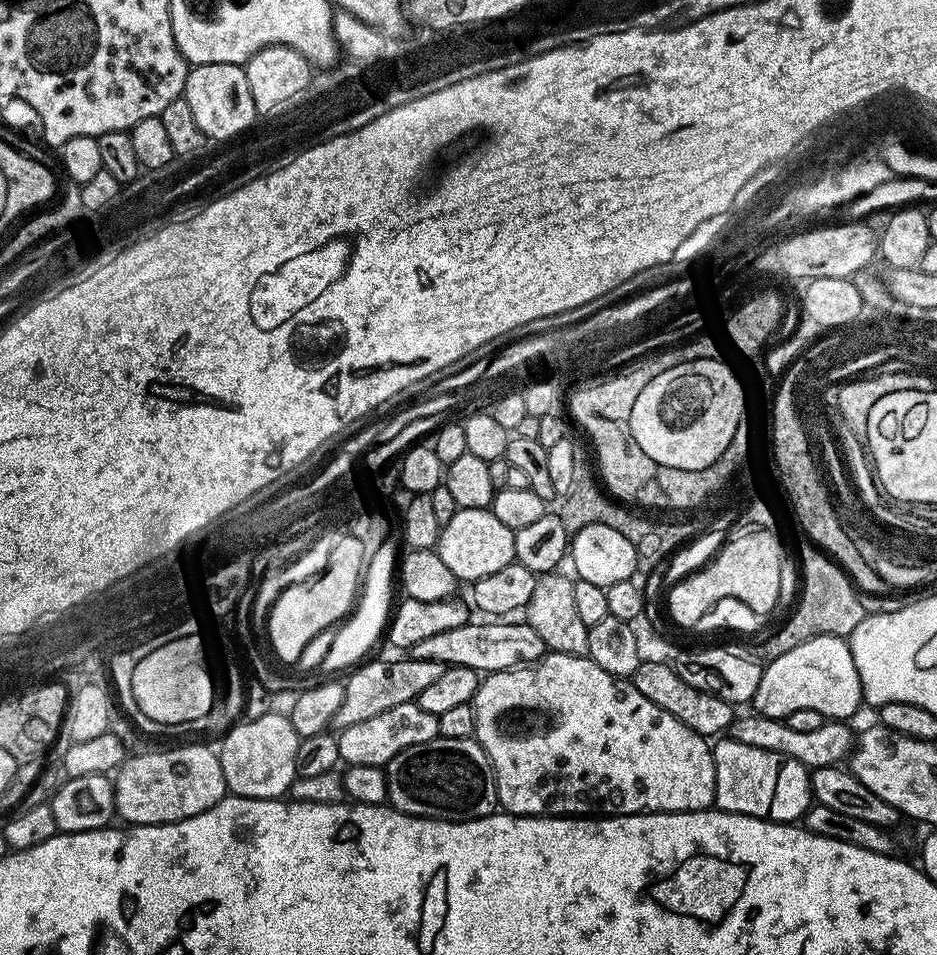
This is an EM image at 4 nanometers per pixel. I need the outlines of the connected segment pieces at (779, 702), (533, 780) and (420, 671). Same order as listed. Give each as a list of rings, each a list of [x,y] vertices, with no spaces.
[[[816,636],[812,640],[786,650],[782,658],[774,658],[763,665],[764,673],[758,690],[750,702],[761,716],[784,720],[794,710],[818,710],[832,722],[848,722],[865,703],[858,666],[854,666],[852,651],[843,636]]]
[[[549,651],[535,664],[485,675],[470,703],[473,712],[476,713],[474,739],[480,743],[482,750],[486,750],[490,758],[496,775],[498,804],[505,813],[513,816],[588,818],[593,814],[634,816],[645,812],[702,812],[713,807],[716,799],[716,783],[714,782],[714,762],[709,741],[694,730],[690,730],[690,726],[678,722],[674,714],[666,714],[662,706],[654,706],[650,698],[642,698],[642,694],[638,694],[631,679],[611,676],[606,670],[602,670],[602,666],[598,666],[587,656],[571,656]]]
[[[411,658],[372,660],[369,664],[366,663],[361,663],[352,673],[357,672],[349,680],[343,681],[344,701],[342,706],[338,706],[338,714],[334,721],[337,729],[354,726],[354,722],[366,722],[366,718],[374,718],[374,714],[382,714],[382,710],[390,710],[390,706],[402,706],[419,701],[422,690],[426,690],[426,686],[431,686],[446,667],[442,662]]]

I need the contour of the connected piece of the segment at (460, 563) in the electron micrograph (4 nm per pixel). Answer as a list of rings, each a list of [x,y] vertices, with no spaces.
[[[462,508],[441,527],[438,551],[457,581],[471,582],[486,578],[486,574],[494,574],[516,560],[516,533],[502,526],[487,508]]]

